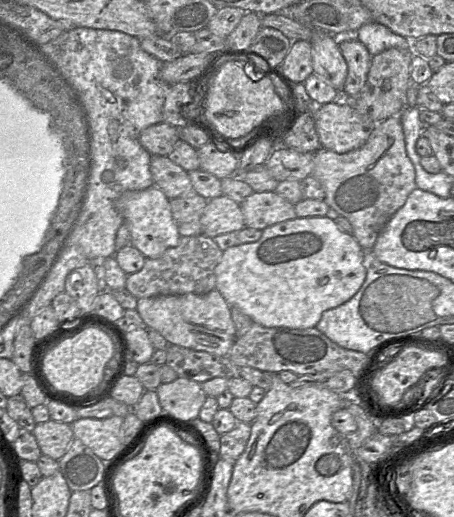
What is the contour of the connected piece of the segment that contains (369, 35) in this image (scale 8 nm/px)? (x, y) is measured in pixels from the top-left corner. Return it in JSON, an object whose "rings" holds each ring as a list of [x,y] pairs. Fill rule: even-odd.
{"rings":[[[369,22],[357,31],[358,40],[367,48],[371,56],[390,48],[412,50],[412,41],[394,33],[377,22]]]}

